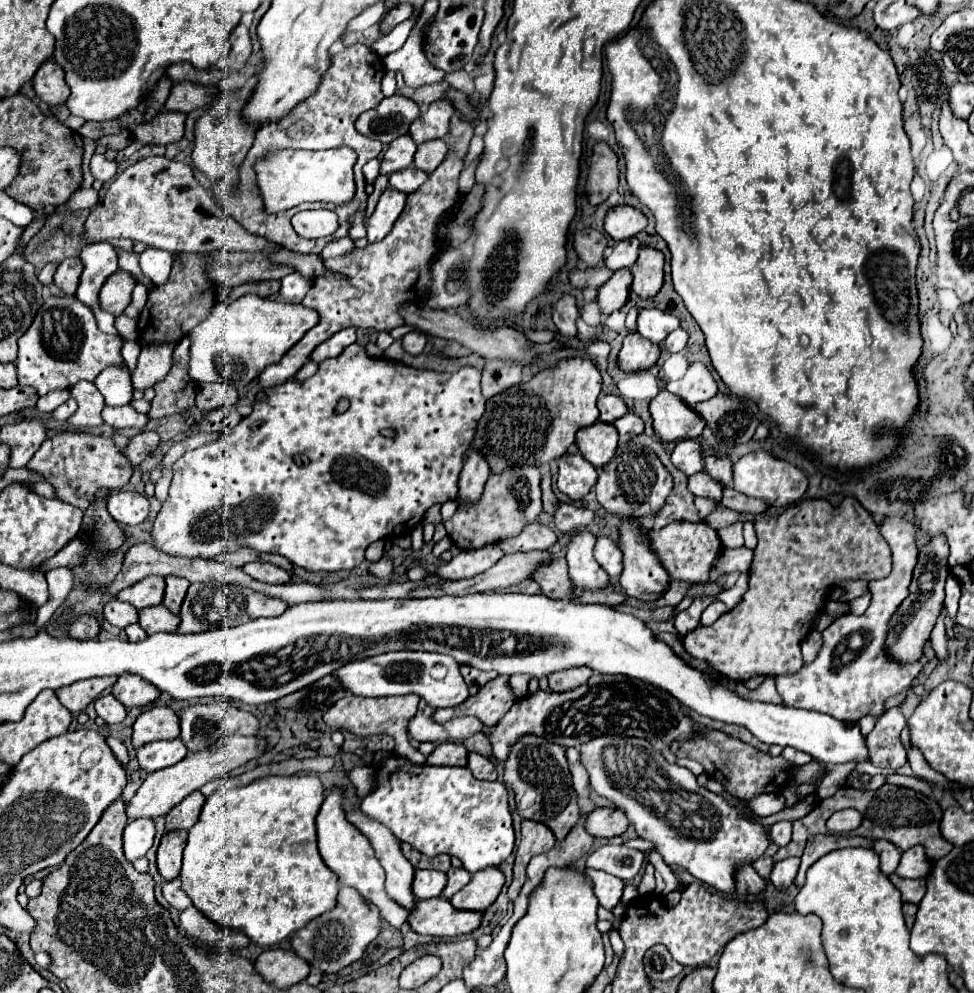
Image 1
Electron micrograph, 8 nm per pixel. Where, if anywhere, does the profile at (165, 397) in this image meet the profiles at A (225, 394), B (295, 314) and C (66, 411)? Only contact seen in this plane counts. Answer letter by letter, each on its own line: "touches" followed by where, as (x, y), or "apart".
A: touches (195, 395)
B: touches (189, 361)
C: apart

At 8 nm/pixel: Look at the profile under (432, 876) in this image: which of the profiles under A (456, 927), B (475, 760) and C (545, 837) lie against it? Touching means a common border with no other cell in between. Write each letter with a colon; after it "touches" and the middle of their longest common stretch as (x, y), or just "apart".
A: touches (428, 898)
B: apart
C: apart

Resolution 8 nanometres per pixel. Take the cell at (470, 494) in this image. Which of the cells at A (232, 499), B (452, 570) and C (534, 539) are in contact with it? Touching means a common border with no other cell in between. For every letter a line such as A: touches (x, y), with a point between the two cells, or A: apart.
A: touches (458, 479)
B: apart
C: apart

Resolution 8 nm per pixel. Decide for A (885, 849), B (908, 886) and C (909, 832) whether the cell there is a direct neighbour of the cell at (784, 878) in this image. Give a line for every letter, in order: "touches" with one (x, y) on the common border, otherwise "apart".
A: apart
B: apart
C: touches (786, 857)

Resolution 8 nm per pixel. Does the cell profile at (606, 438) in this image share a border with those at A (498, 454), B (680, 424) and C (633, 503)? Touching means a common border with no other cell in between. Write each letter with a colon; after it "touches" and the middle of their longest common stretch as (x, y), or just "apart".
A: touches (582, 429)
B: apart
C: touches (612, 457)

